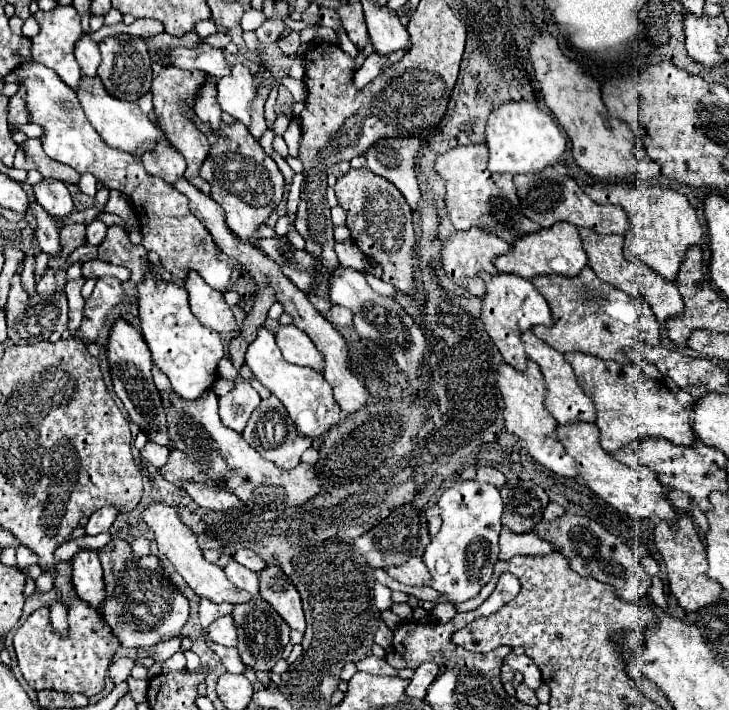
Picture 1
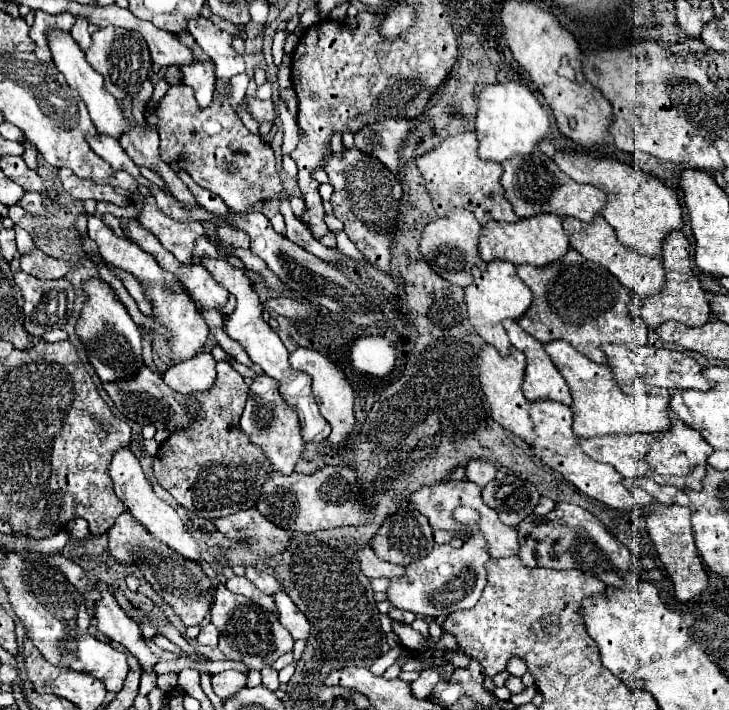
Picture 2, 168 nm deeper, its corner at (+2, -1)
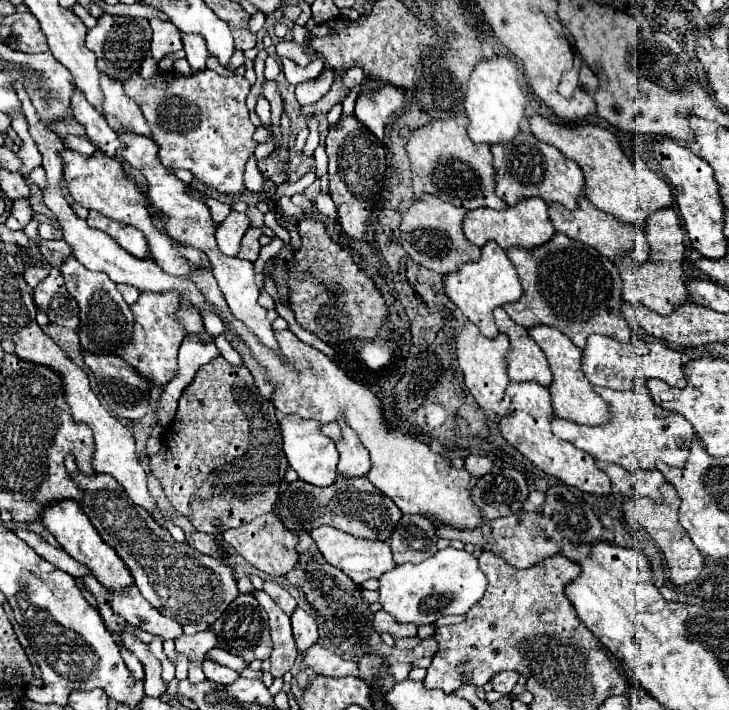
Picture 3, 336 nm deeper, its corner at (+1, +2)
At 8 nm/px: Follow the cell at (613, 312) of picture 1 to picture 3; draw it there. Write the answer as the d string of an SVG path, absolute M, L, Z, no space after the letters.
M555 233L545 245L535 249L515 247L507 251L507 257L515 265L523 287L519 301L503 305L515 323L523 327L551 325L565 333L579 349L585 347L591 333L607 335L619 343L631 341L631 329L619 311L623 281L619 269L605 255L563 233Z

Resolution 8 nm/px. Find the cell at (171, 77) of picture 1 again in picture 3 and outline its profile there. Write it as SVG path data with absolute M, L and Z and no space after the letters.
M249 227L245 233L245 237L243 237L243 241L241 241L241 251L239 251L239 257L241 257L241 259L247 259L247 261L251 261L251 263L257 261L259 249L261 249L261 245L259 245L259 237L261 237L261 235L263 235L261 229Z

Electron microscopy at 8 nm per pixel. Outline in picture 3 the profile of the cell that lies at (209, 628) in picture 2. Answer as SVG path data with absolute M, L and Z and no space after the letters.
M201 631L195 635L183 635L175 641L175 651L189 659L188 679L192 683L199 683L205 679L202 663L205 653L217 645L217 637L213 631Z

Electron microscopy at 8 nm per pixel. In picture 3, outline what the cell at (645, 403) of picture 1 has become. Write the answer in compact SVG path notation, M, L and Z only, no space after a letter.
M535 325L535 327L527 329L527 333L529 333L529 337L535 339L535 343L541 347L541 351L545 353L545 357L549 361L553 381L547 389L551 393L551 403L553 403L555 415L561 419L575 421L579 425L603 425L605 421L609 421L609 405L593 391L593 385L589 383L589 379L583 377L583 371L581 371L581 355L583 353L581 353L581 349L575 347L571 343L571 339L555 327Z

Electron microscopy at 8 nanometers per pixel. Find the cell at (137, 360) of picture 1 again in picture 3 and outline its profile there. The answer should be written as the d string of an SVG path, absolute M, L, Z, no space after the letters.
M67 257L59 267L67 291L75 297L81 309L81 327L79 341L81 347L93 353L113 353L117 347L123 347L131 341L133 335L133 315L121 293L117 291L115 281L105 273L95 273L85 269L75 257Z

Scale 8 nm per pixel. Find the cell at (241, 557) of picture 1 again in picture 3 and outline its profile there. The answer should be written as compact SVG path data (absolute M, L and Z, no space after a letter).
M265 581L265 593L283 609L283 613L287 613L287 615L291 615L293 613L293 609L297 607L297 601L289 595L289 591L287 589L283 589L279 583L275 583L275 581Z

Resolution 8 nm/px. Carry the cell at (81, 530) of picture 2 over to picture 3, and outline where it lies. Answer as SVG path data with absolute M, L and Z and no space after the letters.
M57 501L57 505L49 505L49 509L45 509L45 513L41 513L41 523L49 529L49 533L57 539L57 543L79 563L83 563L95 577L97 581L113 591L113 593L123 593L127 587L133 585L133 577L127 569L127 565L121 561L121 557L117 557L115 549L109 547L99 533L95 531L95 527L91 525L91 521L81 513L79 503L77 501Z

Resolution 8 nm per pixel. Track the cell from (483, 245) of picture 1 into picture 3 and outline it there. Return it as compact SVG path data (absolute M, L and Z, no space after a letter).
M423 195L423 199L413 201L413 205L403 213L403 219L399 225L403 249L409 253L413 261L441 275L457 271L461 263L477 261L477 257L481 255L481 249L469 243L467 237L461 233L461 221L465 213L467 213L465 209L445 203L435 195Z

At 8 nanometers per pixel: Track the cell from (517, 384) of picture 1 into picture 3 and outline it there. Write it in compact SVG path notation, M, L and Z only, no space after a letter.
M467 321L463 325L463 329L457 333L455 343L457 343L457 361L463 371L463 383L471 391L471 395L477 399L477 403L485 411L489 411L497 417L503 417L505 413L509 413L511 399L505 397L505 385L509 383L509 377L505 371L505 357L509 351L509 339L503 333L499 333L495 339L487 339L479 333L479 329L473 323Z

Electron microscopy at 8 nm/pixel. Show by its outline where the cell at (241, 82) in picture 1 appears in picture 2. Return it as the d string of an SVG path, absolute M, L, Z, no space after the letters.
M200 16L196 20L188 20L188 32L212 58L218 80L230 80L232 74L242 74L246 70L244 58L232 48L232 36L222 32L208 18Z

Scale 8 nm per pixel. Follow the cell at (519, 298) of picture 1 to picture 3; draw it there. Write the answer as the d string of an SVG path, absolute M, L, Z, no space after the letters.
M489 241L489 243L485 243L485 247L481 247L481 259L479 261L459 265L459 269L455 273L445 275L443 285L445 285L447 297L451 297L451 301L461 309L461 313L471 323L475 323L485 337L497 337L499 335L491 311L495 307L505 305L505 303L517 301L523 295L523 289L521 289L521 283L519 283L519 277L517 277L513 263L509 261L507 253L495 241Z

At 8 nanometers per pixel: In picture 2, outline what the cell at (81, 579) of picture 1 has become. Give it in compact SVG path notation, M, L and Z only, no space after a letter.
M98 580L94 584L96 584L96 588L100 588L100 600L96 600L96 604L94 604L96 628L110 640L122 644L140 662L142 670L152 670L152 666L158 662L158 658L144 644L140 628L124 614L124 610L116 602L116 598L110 592L110 588L106 586L106 582Z

